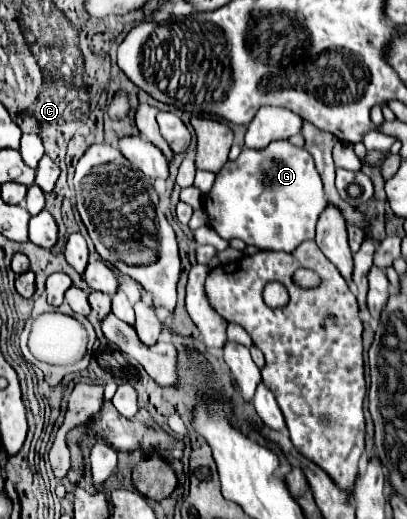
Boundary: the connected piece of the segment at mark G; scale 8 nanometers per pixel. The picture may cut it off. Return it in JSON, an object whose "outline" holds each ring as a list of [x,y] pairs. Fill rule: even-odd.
{"outline":[[[287,139],[271,141],[263,149],[245,147],[235,161],[227,161],[217,173],[205,197],[209,225],[225,241],[243,239],[271,251],[291,253],[305,239],[315,239],[315,225],[327,209],[321,175],[309,151],[291,145]]]}

